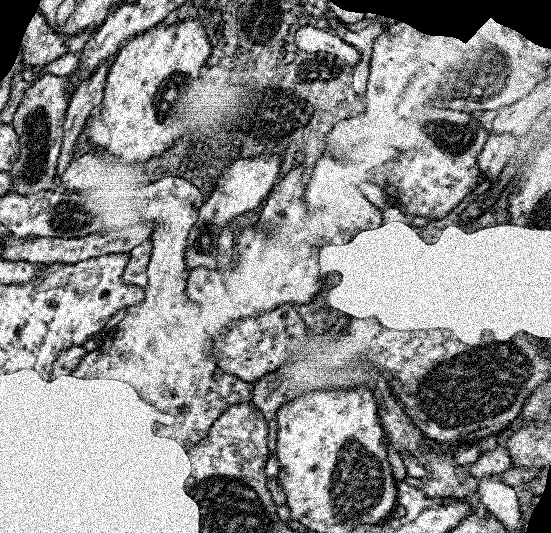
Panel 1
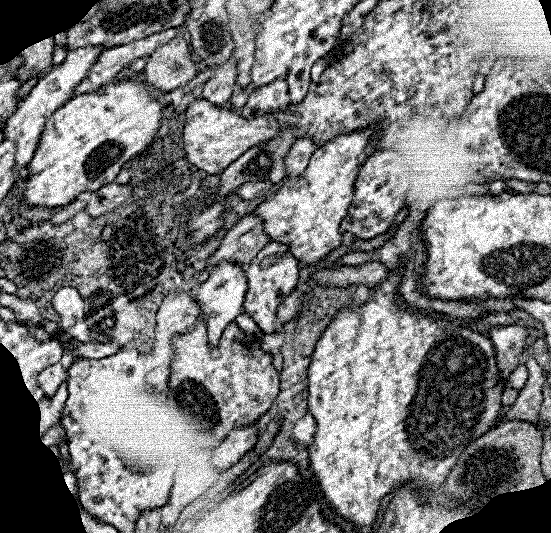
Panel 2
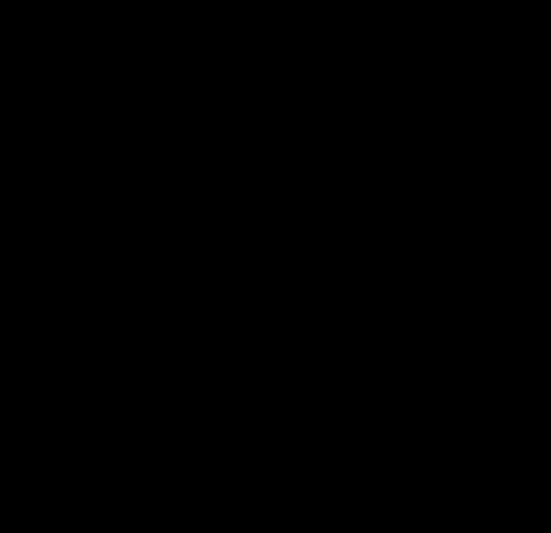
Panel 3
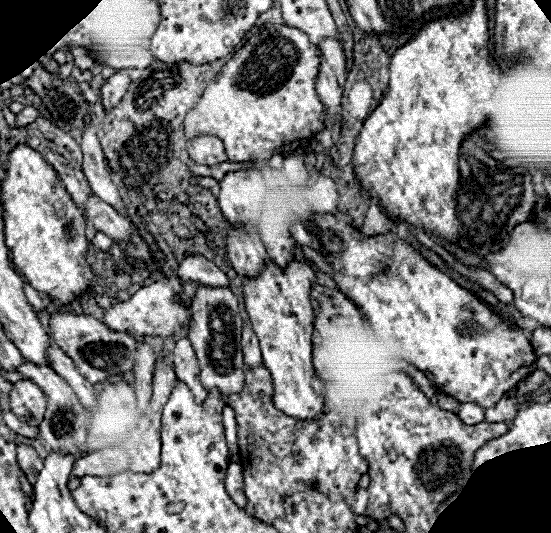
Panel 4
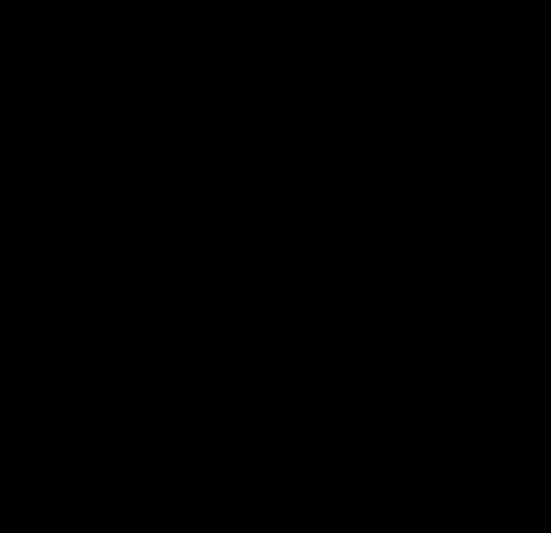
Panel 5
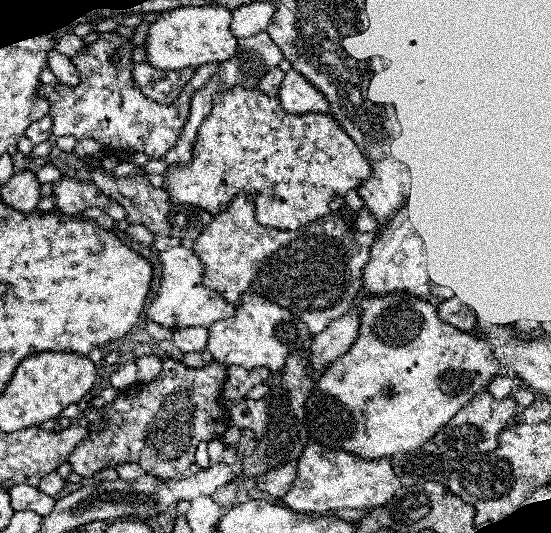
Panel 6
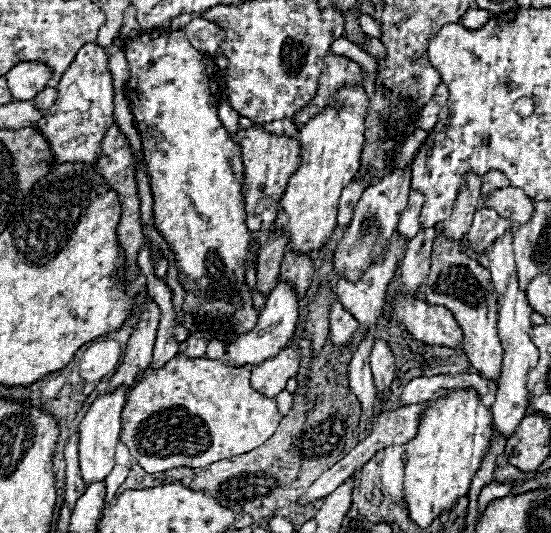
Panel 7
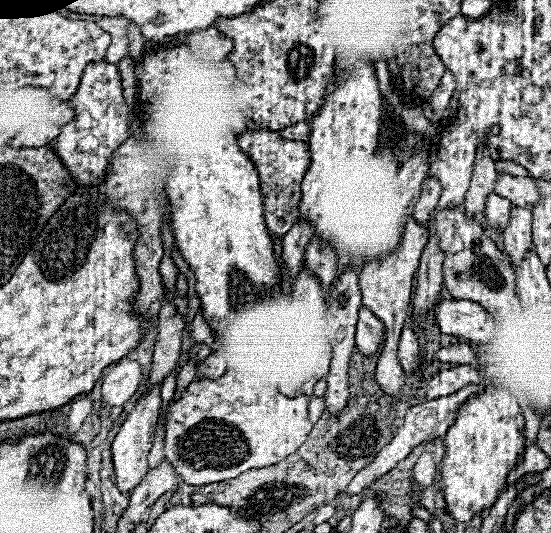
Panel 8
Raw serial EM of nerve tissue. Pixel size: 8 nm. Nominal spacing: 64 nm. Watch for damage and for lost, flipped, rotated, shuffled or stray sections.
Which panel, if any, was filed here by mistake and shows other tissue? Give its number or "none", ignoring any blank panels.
6

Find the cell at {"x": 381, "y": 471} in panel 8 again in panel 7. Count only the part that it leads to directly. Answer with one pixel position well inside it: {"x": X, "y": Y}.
{"x": 395, "y": 428}

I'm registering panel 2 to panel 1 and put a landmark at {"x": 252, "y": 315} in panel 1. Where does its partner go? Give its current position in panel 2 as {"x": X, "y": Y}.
{"x": 348, "y": 189}

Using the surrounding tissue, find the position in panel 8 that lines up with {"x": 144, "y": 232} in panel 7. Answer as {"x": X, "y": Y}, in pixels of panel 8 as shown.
{"x": 163, "y": 246}

